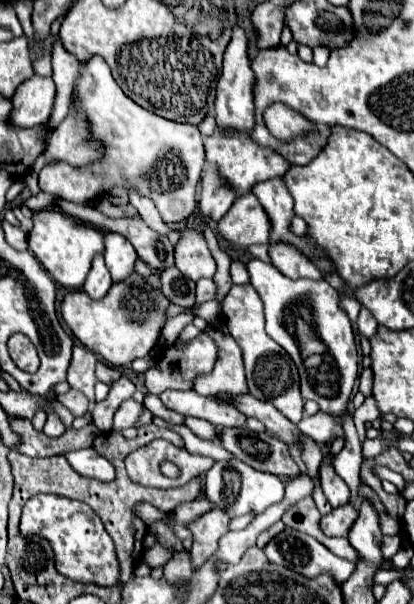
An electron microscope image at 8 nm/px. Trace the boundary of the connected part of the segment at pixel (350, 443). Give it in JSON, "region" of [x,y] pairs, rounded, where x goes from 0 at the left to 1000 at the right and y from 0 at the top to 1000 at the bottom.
{"region":[[[838,682],[838,692],[819,692],[819,702],[829,705],[829,715],[833,715],[833,742],[809,755],[804,775],[838,798],[838,805],[848,811],[848,834],[857,834],[857,828],[862,828],[857,811],[867,808],[867,772],[877,762],[872,732],[862,725],[848,682]]]}

